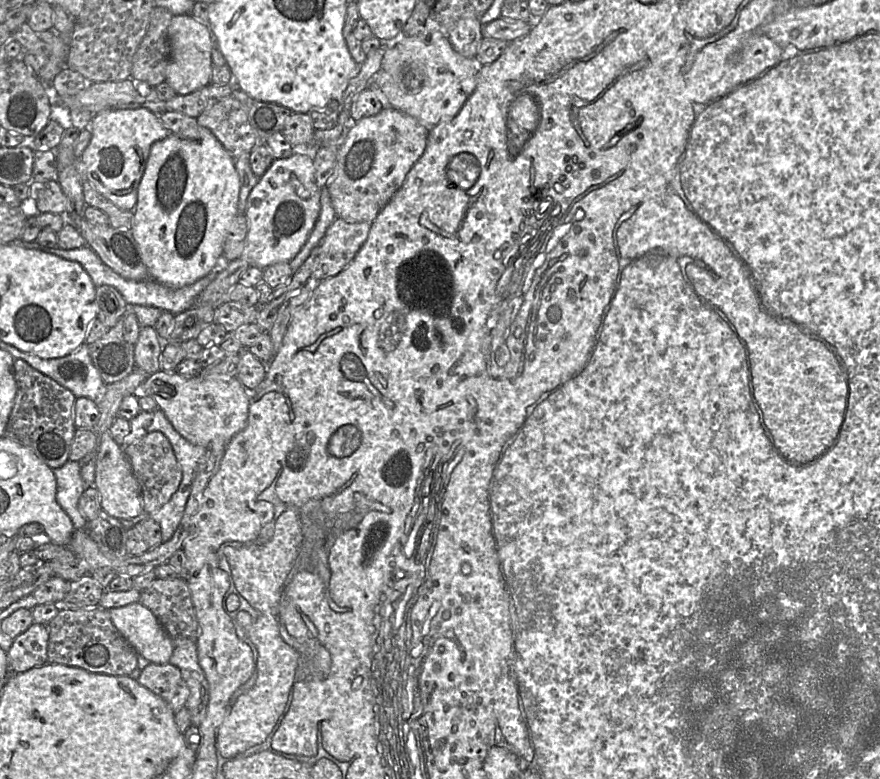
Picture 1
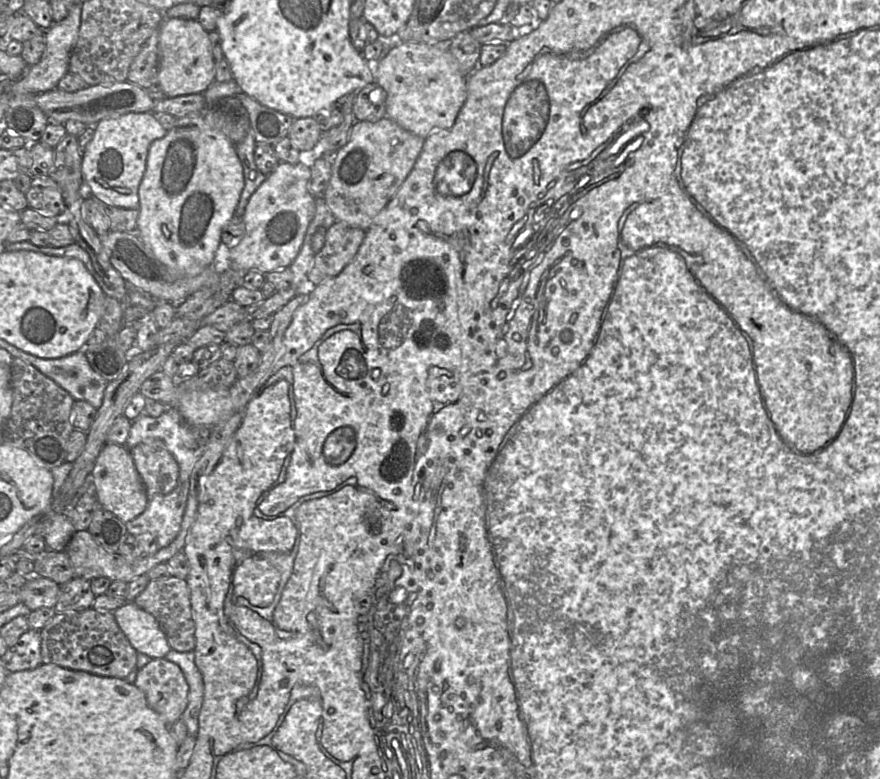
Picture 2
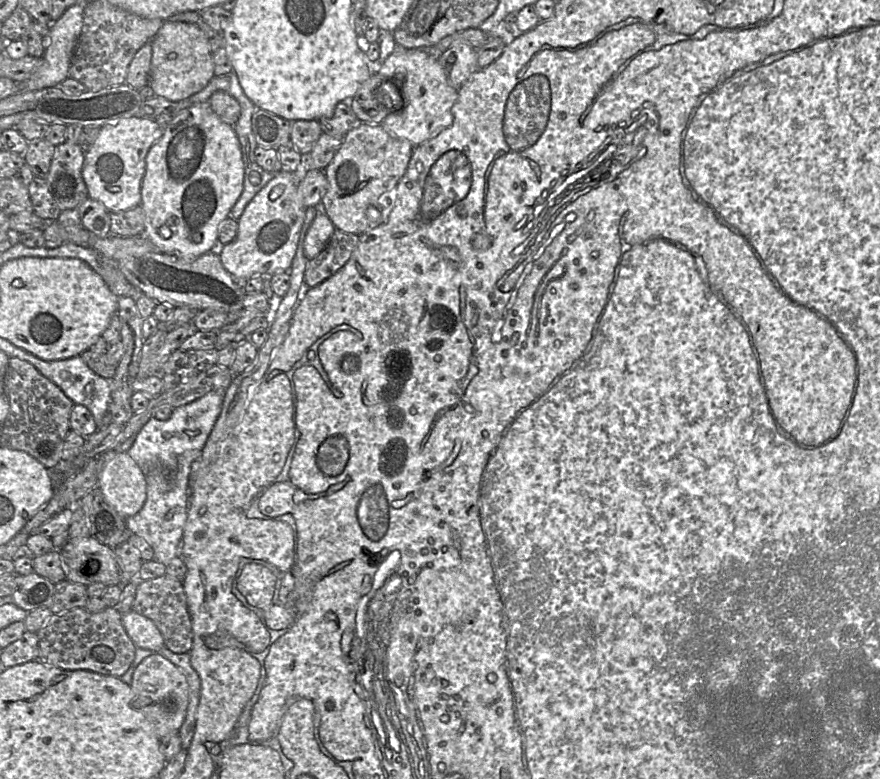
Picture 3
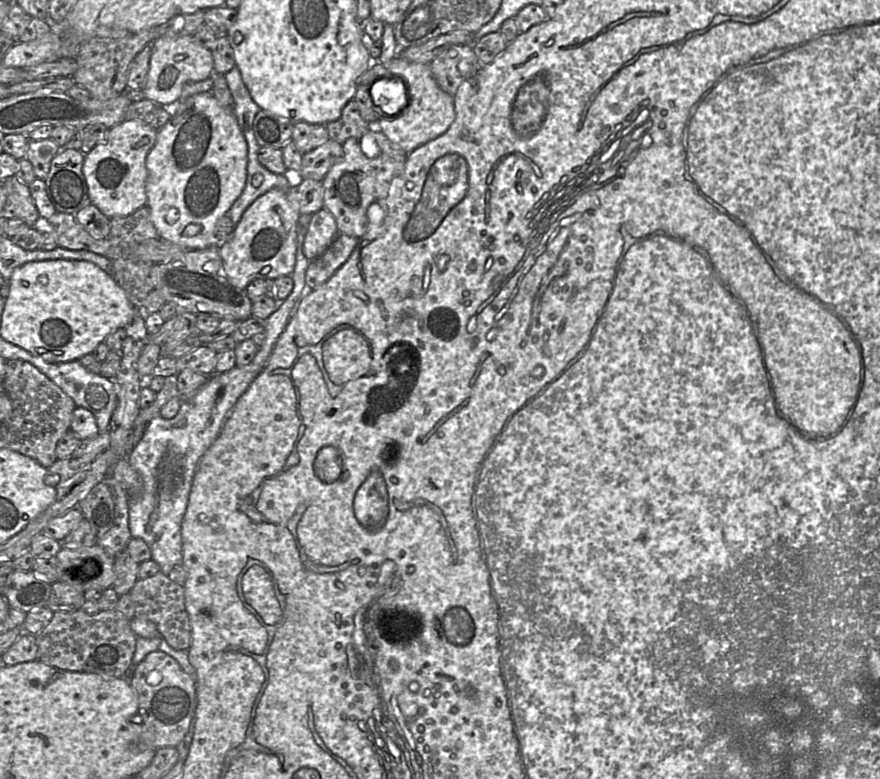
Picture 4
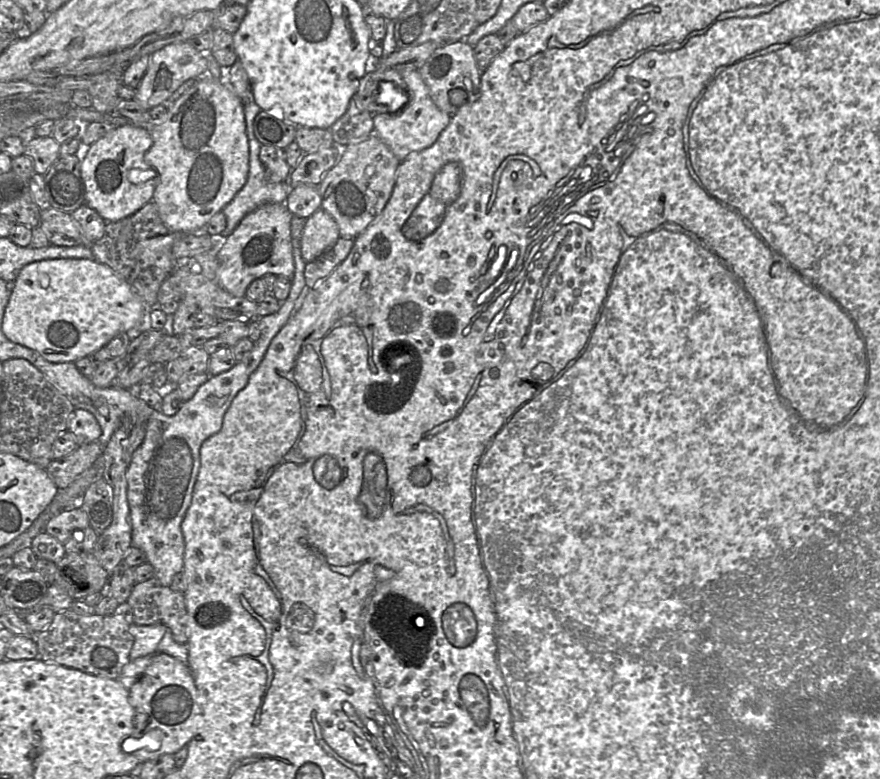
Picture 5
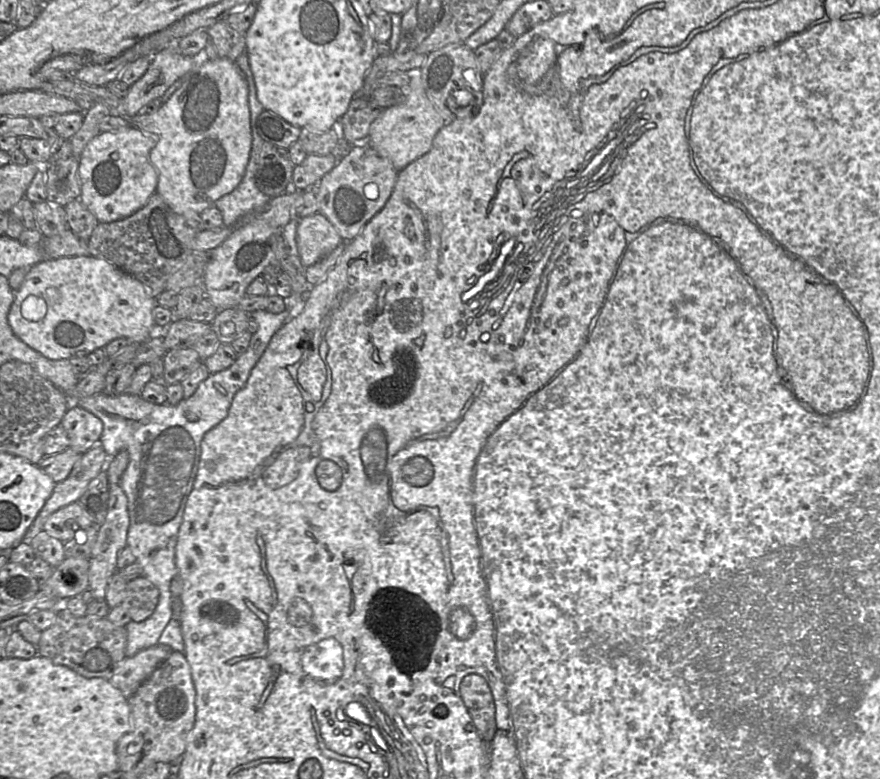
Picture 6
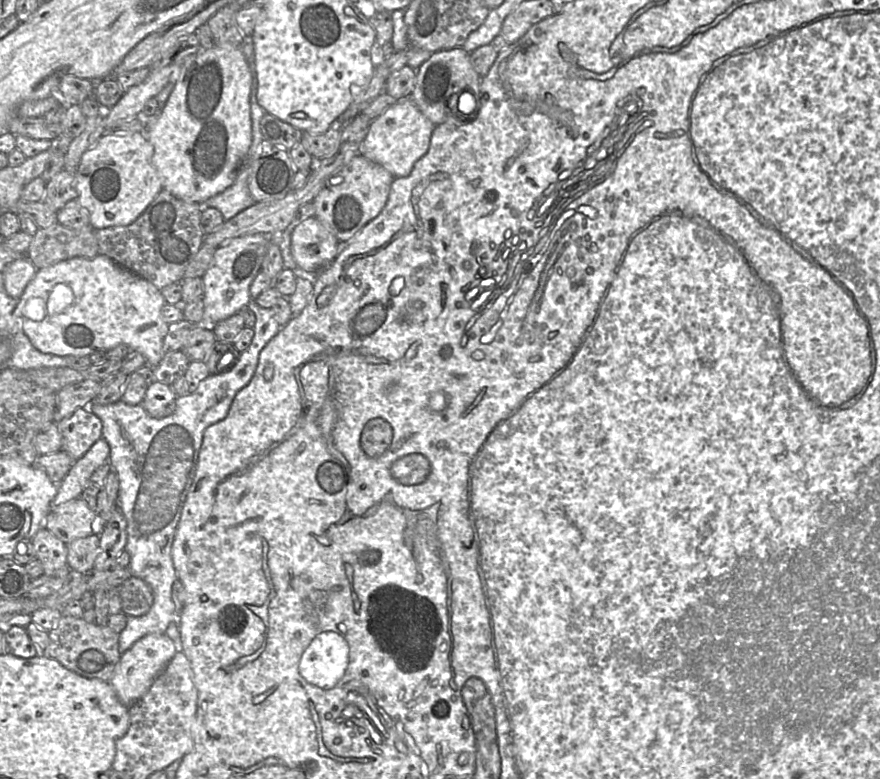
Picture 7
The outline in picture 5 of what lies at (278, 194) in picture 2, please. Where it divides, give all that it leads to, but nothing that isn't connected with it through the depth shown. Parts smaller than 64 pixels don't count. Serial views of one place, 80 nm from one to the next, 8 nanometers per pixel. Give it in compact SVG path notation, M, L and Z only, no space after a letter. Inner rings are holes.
M286 202L265 204L247 214L227 237L217 254L219 265L216 274L220 286L235 297L243 297L251 282L266 274L284 276L291 280L292 285L295 267L291 239L292 217L293 214L287 208Z

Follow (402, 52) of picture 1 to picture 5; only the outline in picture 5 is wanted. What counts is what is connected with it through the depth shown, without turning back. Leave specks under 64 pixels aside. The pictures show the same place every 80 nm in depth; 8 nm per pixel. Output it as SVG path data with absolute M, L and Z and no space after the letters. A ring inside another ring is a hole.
M418 70L399 73L407 86L408 103L396 113L374 114L373 125L374 134L390 148L399 161L403 161L410 153L433 145L440 133L448 126L451 116L440 110L433 102Z

